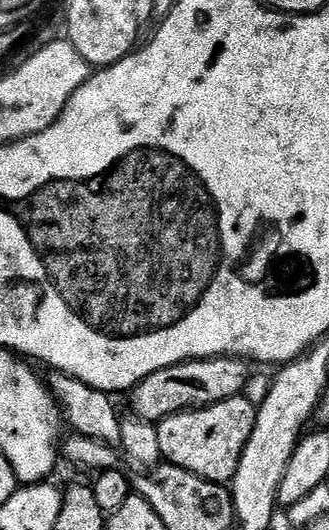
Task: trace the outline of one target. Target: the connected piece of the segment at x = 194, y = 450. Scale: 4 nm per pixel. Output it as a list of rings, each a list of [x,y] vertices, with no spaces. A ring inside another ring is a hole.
[[[241,396],[164,418],[156,427],[163,461],[186,468],[186,472],[194,472],[194,476],[211,482],[231,483],[238,472],[238,460],[242,460],[242,452],[250,440],[250,432],[254,432],[257,409]]]

